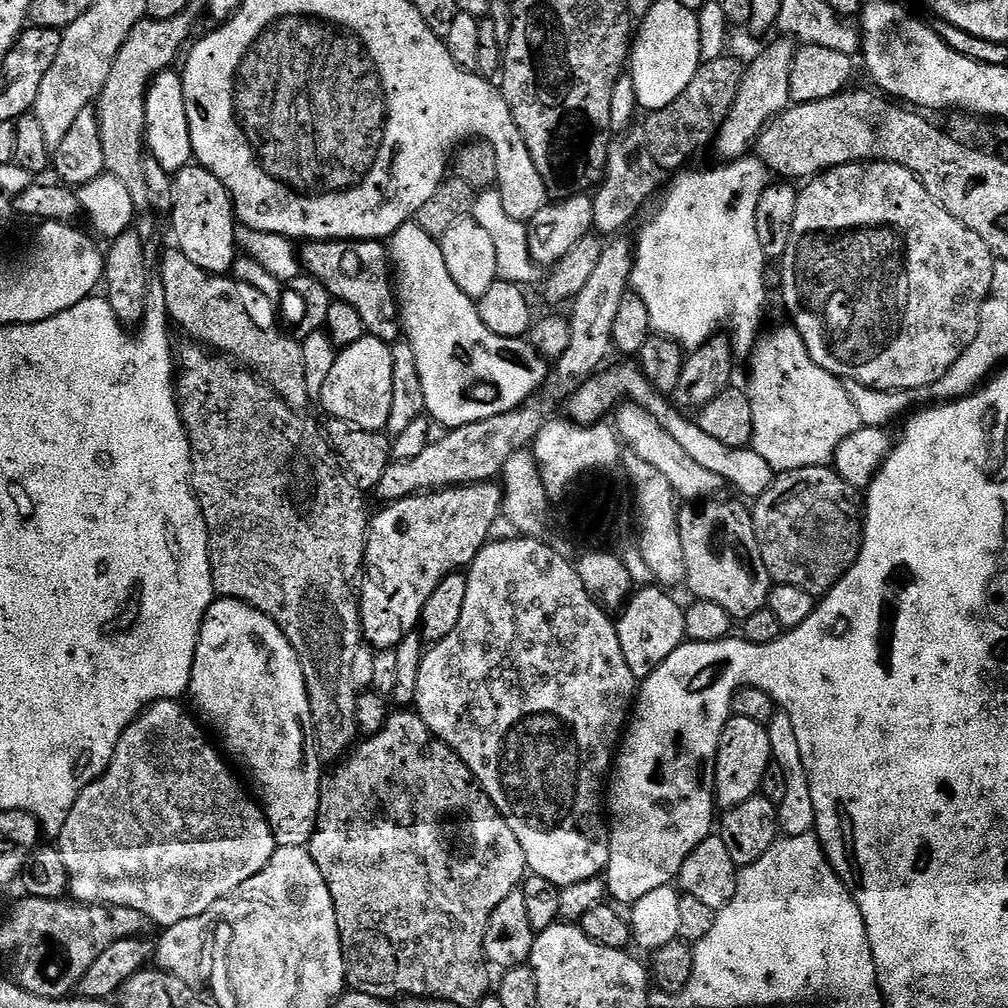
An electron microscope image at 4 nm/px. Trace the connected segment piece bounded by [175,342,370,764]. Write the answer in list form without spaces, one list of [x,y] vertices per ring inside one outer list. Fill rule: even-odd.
[[[187,342],[188,344],[179,345],[178,348],[178,375],[175,377],[176,382],[176,398],[180,405],[180,416],[184,419],[184,428],[188,432],[188,441],[192,447],[192,491],[196,494],[196,501],[200,503],[200,509],[204,515],[204,521],[208,527],[208,549],[210,550],[210,562],[212,563],[212,585],[216,587],[216,596],[226,600],[241,600],[244,604],[249,604],[251,608],[256,608],[262,614],[266,614],[276,623],[282,630],[282,634],[286,634],[286,638],[290,642],[290,646],[294,646],[294,650],[298,654],[298,662],[302,666],[302,674],[306,682],[306,690],[308,691],[308,701],[310,702],[310,714],[312,715],[312,728],[315,730],[315,738],[317,744],[317,751],[320,753],[320,758],[323,763],[334,764],[337,763],[346,753],[347,750],[353,745],[357,739],[358,733],[356,727],[358,726],[358,717],[356,711],[358,710],[358,702],[356,697],[358,689],[354,684],[353,679],[353,659],[354,654],[357,653],[358,648],[364,640],[364,631],[362,630],[362,622],[360,621],[360,589],[358,585],[362,580],[362,573],[364,571],[364,551],[368,545],[368,525],[370,523],[370,511],[368,512],[368,504],[366,501],[365,493],[361,492],[350,482],[350,478],[344,472],[344,468],[340,465],[339,458],[332,450],[332,445],[328,443],[327,436],[324,435],[321,425],[315,424],[310,417],[304,416],[303,411],[297,410],[289,406],[285,400],[276,393],[269,384],[264,383],[255,372],[243,367],[238,366],[237,361],[223,355],[217,354],[215,351],[209,350],[205,345],[199,342]]]

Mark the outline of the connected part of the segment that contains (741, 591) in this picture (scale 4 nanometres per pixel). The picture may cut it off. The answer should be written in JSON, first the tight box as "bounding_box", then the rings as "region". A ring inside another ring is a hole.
{"bounding_box":[679,498,773,622],"region":[[[713,498],[703,502],[693,503],[691,506],[679,513],[680,538],[682,550],[685,552],[686,560],[686,588],[697,600],[714,602],[726,610],[726,614],[732,616],[733,621],[742,622],[750,614],[758,614],[768,606],[768,596],[772,593],[773,583],[766,566],[762,562],[762,554],[758,546],[758,538],[754,530],[751,511],[739,504],[741,501],[720,500],[724,498]]]}

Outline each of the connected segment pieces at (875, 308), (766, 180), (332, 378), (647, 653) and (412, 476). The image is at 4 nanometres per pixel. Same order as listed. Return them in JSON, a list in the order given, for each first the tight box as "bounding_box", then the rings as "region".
[{"bounding_box":[782,162,997,392],"region":[[[861,162],[841,168],[829,168],[819,176],[811,177],[799,189],[792,237],[782,257],[782,293],[784,292],[785,306],[796,315],[794,325],[805,342],[810,358],[814,358],[814,362],[818,362],[822,370],[839,376],[843,381],[860,383],[876,391],[920,392],[942,378],[954,362],[958,362],[966,346],[974,342],[978,334],[980,311],[992,289],[996,266],[997,261],[990,246],[986,246],[986,242],[982,242],[982,238],[978,238],[974,230],[962,226],[962,222],[958,222],[958,218],[951,216],[941,204],[934,202],[934,198],[930,198],[920,179],[909,168],[883,162]]]},{"bounding_box":[630,154,770,357],"region":[[[752,154],[743,160],[729,160],[717,165],[717,168],[700,168],[697,172],[680,170],[673,175],[676,177],[665,190],[656,213],[641,226],[634,239],[630,288],[645,303],[655,335],[691,350],[702,347],[709,338],[717,335],[723,324],[732,324],[730,339],[735,355],[747,357],[761,335],[764,307],[770,296],[769,289],[764,286],[766,257],[758,242],[756,225],[760,199],[770,186],[770,173]]]},{"bounding_box":[318,334,394,432],"region":[[[365,334],[354,346],[337,351],[318,404],[325,408],[328,416],[342,418],[342,422],[350,422],[362,430],[384,432],[390,422],[393,395],[394,358],[389,341]]]},{"bounding_box":[615,587,686,681],"region":[[[641,587],[633,591],[631,600],[624,605],[615,621],[618,642],[622,642],[622,654],[626,657],[626,664],[636,675],[637,681],[644,681],[674,650],[685,643],[686,618],[684,608],[663,587]]]},{"bounding_box":[374,401,546,503],"region":[[[529,401],[522,407],[504,415],[468,423],[466,426],[447,431],[440,440],[431,441],[416,458],[393,461],[388,465],[379,486],[374,489],[383,503],[392,503],[406,496],[419,495],[424,491],[461,484],[487,483],[499,477],[502,470],[517,451],[529,447],[546,421],[543,408]]]}]

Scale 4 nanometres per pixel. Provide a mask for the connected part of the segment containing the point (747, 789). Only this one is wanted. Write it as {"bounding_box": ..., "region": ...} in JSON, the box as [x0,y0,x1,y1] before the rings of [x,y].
{"bounding_box":[716,715,773,810],"region":[[[733,715],[722,730],[720,749],[716,755],[716,803],[727,810],[742,806],[750,797],[761,791],[760,783],[773,763],[768,729],[753,719]]]}

